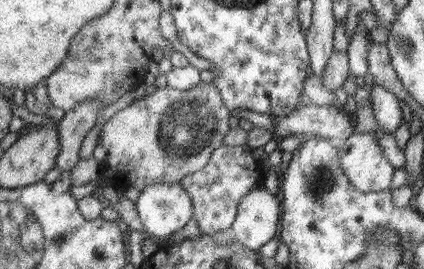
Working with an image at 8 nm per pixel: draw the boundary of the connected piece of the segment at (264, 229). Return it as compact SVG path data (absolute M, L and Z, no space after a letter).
M264 186L252 187L241 199L237 217L230 228L232 239L258 252L280 231L281 203Z

